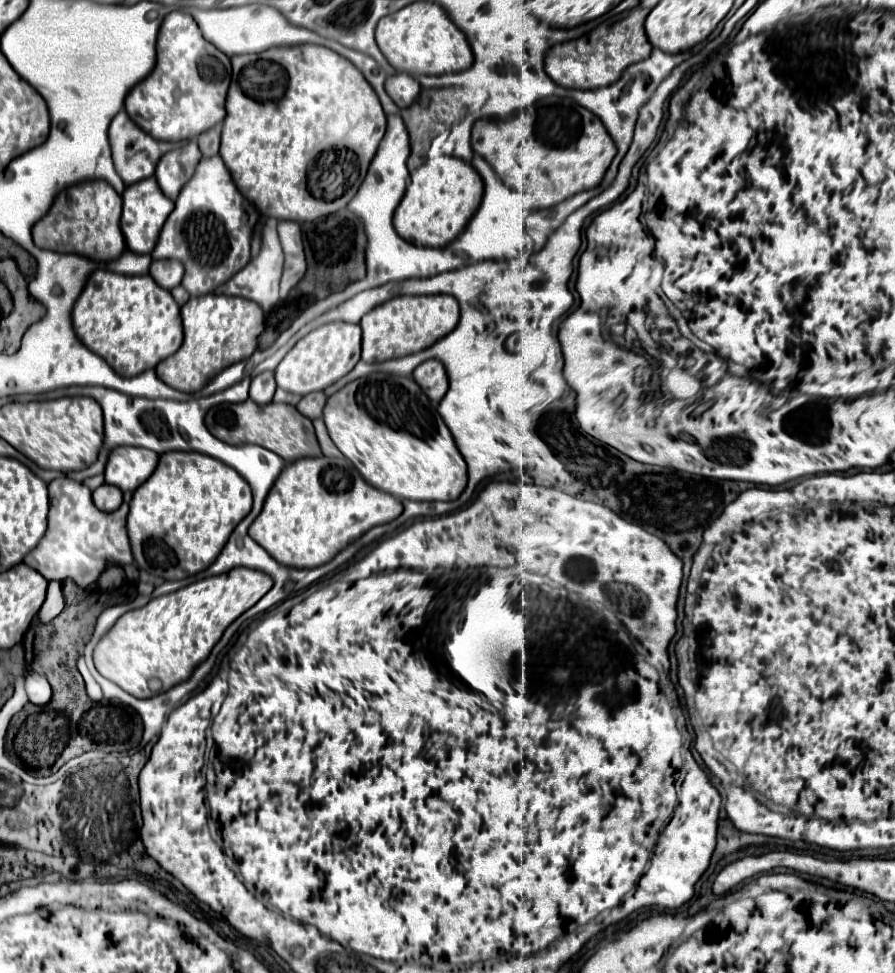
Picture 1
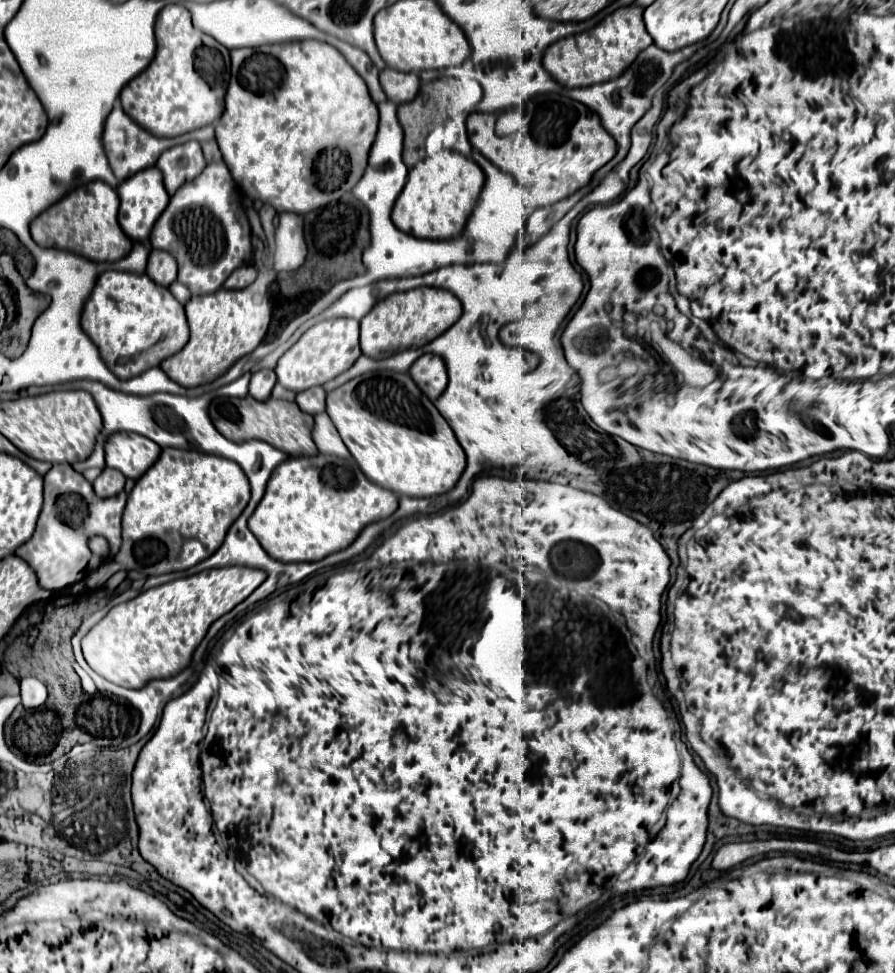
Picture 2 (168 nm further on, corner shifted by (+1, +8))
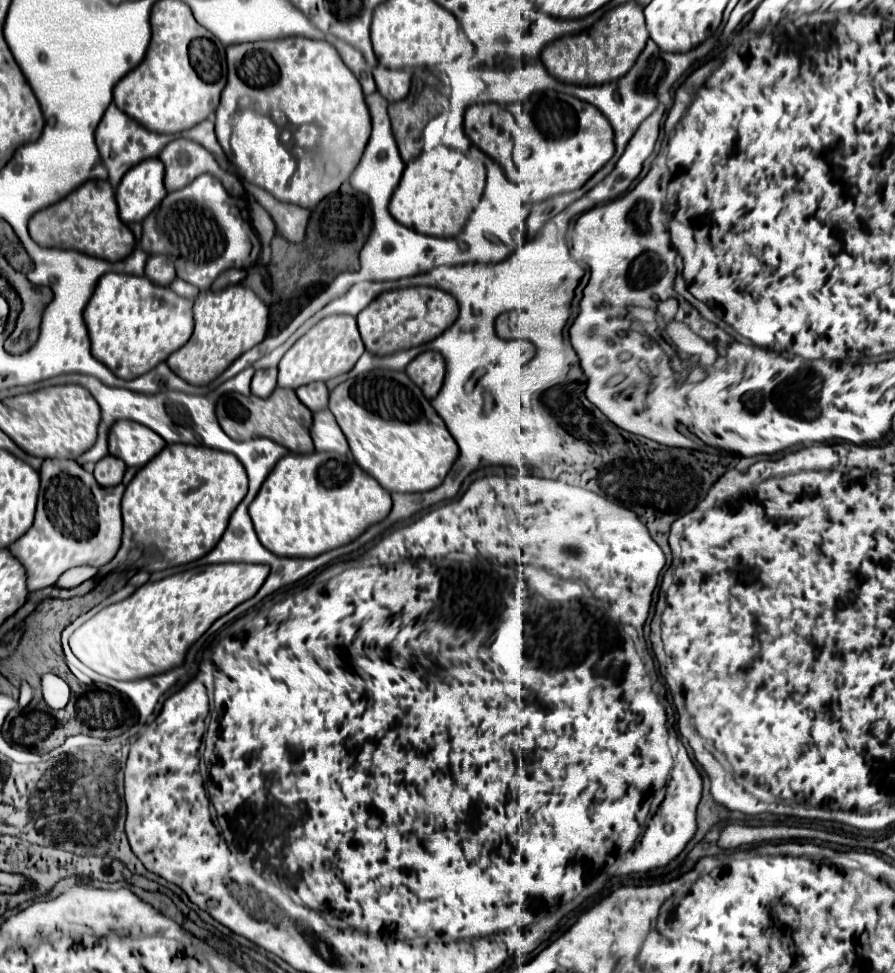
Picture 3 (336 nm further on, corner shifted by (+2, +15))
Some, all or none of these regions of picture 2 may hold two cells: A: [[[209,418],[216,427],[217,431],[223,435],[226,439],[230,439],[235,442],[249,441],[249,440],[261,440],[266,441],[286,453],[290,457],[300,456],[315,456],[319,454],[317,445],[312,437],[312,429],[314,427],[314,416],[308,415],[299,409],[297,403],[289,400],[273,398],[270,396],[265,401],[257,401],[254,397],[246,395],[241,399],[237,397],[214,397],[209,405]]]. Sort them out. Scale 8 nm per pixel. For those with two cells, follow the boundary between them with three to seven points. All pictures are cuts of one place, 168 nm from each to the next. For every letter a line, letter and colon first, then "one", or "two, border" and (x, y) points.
A: one

